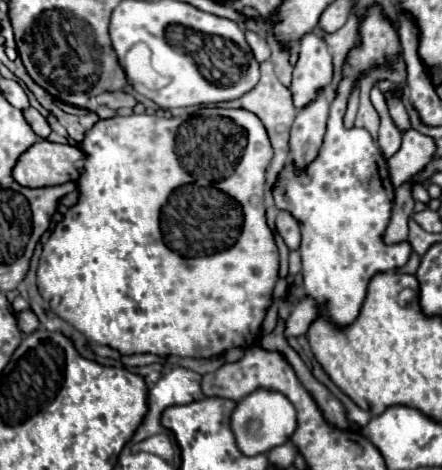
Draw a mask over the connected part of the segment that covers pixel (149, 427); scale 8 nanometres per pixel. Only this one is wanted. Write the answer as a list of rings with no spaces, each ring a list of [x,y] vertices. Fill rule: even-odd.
[[[173,368],[169,374],[161,376],[149,388],[147,416],[145,416],[143,424],[137,428],[129,446],[149,438],[153,432],[165,432],[165,428],[161,424],[161,412],[167,406],[189,404],[189,402],[195,402],[195,400],[201,400],[201,398],[203,398],[201,376],[193,370]]]

